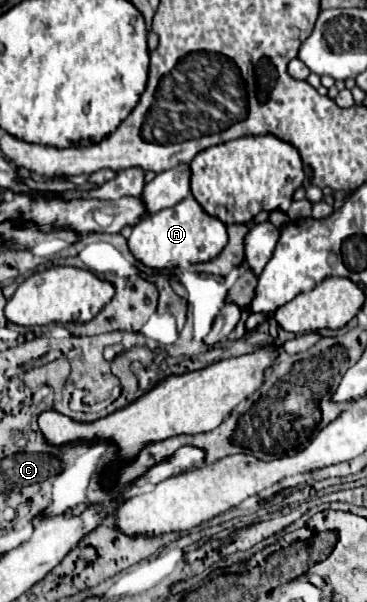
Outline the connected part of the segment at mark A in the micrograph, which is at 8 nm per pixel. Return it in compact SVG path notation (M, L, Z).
M189 196L171 208L151 214L149 218L145 218L145 222L139 222L131 230L127 242L133 256L139 262L143 262L149 268L163 270L163 268L173 268L173 266L189 266L195 262L207 262L215 258L227 244L227 230L219 218L213 218L211 214L207 214L201 208L201 204L193 196Z

